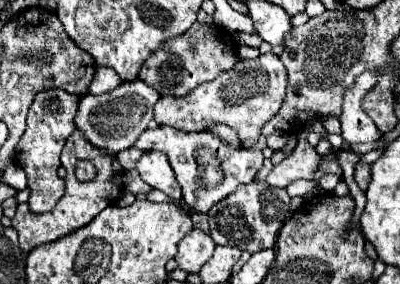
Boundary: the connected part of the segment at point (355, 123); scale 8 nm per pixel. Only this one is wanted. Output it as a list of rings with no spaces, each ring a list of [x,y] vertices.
[[[366,70],[360,76],[356,76],[354,84],[344,92],[342,114],[340,114],[344,142],[358,144],[358,142],[380,140],[382,134],[378,132],[372,118],[362,110],[362,98],[376,84],[378,84],[378,74],[374,70]]]

